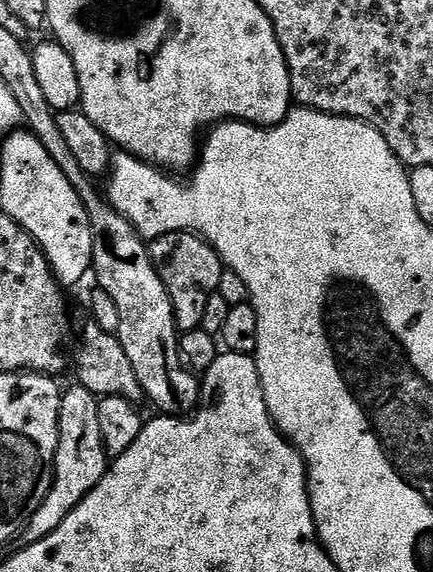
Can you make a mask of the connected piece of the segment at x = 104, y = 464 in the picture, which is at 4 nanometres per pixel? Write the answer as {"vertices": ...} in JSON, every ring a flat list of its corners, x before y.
{"vertices":[[74,386,59,397,59,441,55,455,55,476,51,480,51,489,33,514,33,518,24,526,21,540,24,545,41,542,77,510,77,506,91,491,99,485,107,473,109,457,101,438,100,397,94,396,81,386]]}

